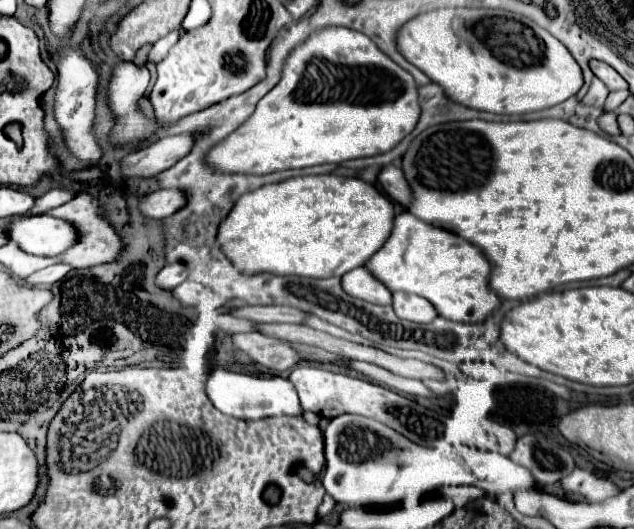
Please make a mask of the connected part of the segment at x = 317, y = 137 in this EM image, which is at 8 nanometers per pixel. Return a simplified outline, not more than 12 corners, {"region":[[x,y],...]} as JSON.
{"region":[[324,27],[206,153],[218,173],[372,157],[414,129],[408,71]]}

